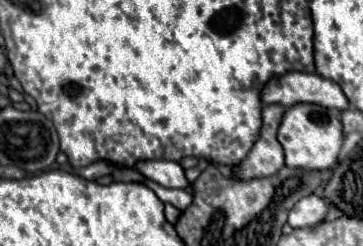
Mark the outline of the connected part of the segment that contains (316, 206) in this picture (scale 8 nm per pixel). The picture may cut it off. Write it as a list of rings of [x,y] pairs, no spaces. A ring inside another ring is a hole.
[[[307,195],[299,203],[295,203],[295,207],[289,211],[287,223],[293,229],[315,227],[315,225],[319,225],[323,221],[325,213],[327,213],[327,203],[323,203],[323,197]]]

